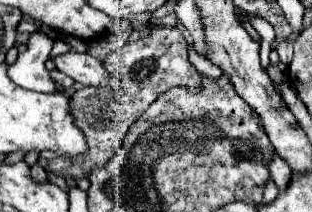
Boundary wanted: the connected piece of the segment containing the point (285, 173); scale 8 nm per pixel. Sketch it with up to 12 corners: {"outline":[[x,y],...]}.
{"outline":[[278,154],[272,160],[270,176],[278,190],[288,188],[292,172]]}

